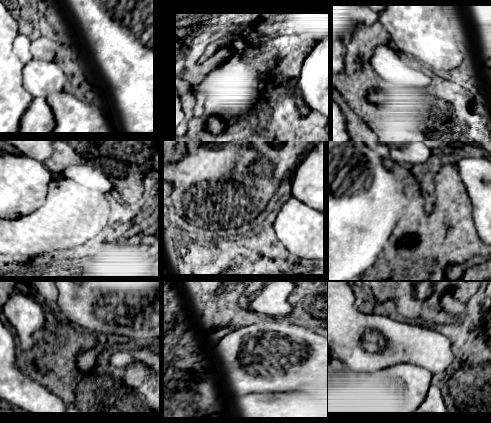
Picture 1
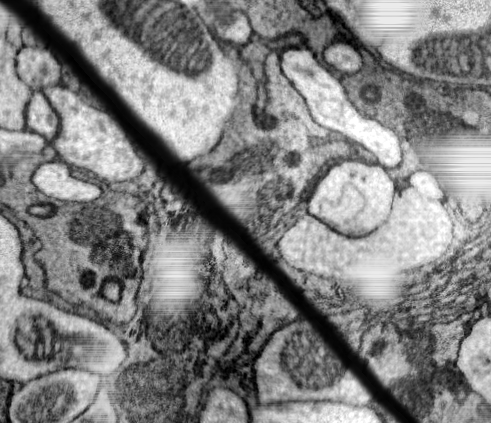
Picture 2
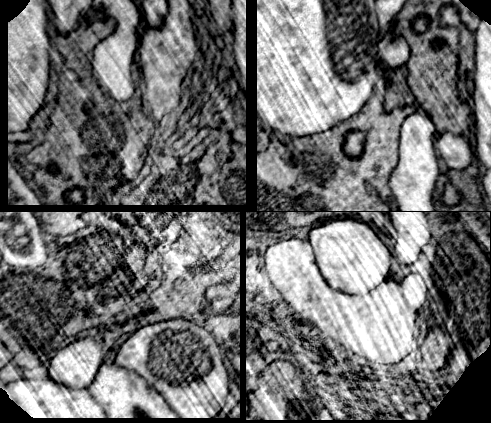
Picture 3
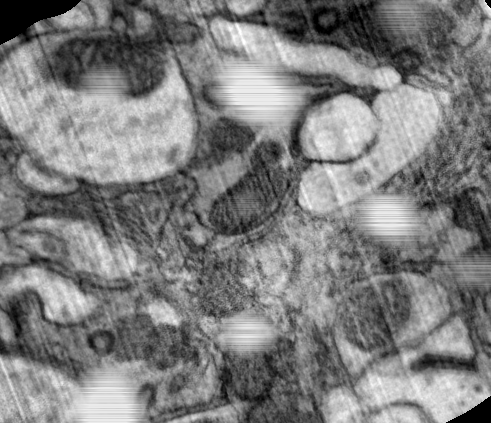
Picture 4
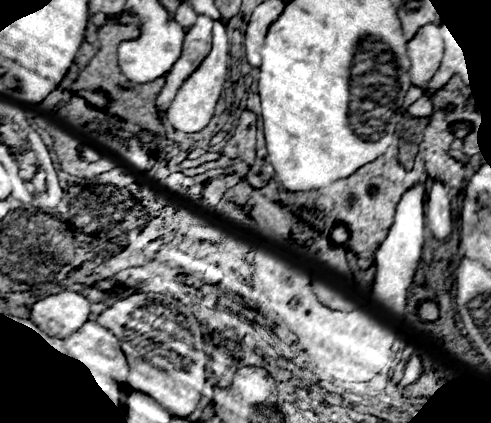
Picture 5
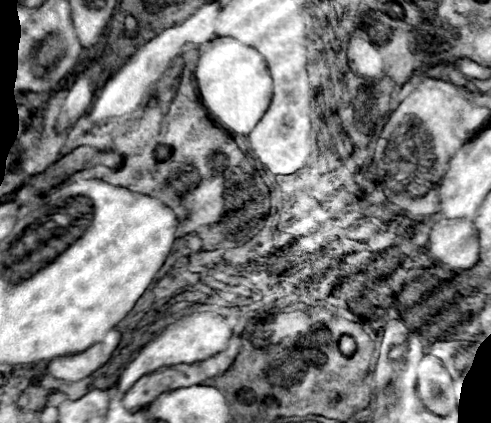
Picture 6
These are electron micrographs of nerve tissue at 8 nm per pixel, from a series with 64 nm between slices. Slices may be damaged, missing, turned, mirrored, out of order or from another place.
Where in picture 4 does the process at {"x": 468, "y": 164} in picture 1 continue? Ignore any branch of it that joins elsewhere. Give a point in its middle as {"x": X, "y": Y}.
{"x": 269, "y": 50}

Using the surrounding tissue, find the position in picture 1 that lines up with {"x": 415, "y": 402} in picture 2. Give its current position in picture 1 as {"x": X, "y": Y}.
{"x": 261, "y": 114}

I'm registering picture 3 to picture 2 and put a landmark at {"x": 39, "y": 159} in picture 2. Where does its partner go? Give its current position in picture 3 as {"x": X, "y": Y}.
{"x": 119, "y": 29}

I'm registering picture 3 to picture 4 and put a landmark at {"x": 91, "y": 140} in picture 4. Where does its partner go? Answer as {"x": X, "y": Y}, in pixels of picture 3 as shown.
{"x": 282, "y": 42}

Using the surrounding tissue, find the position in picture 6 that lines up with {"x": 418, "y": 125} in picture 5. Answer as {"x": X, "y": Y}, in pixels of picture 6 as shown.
{"x": 44, "y": 181}

